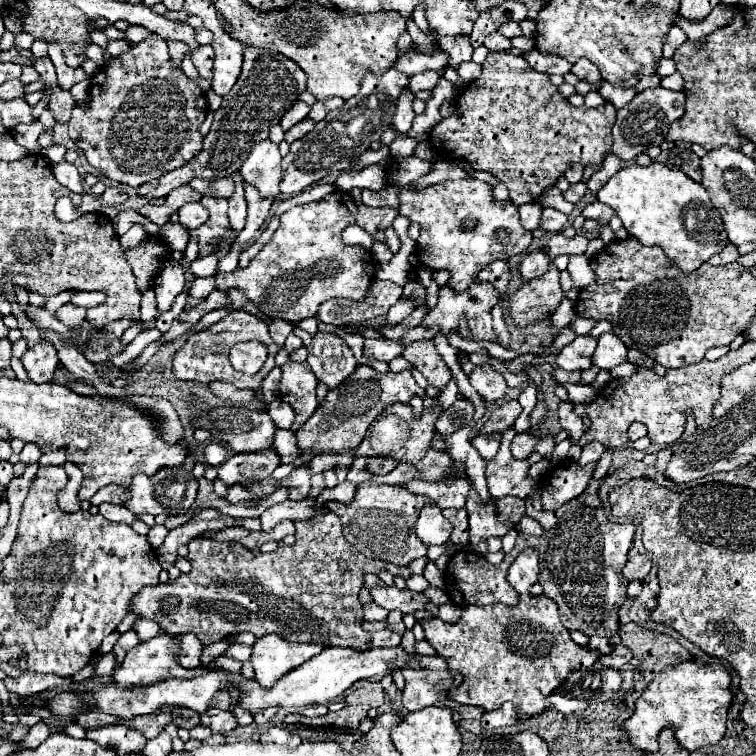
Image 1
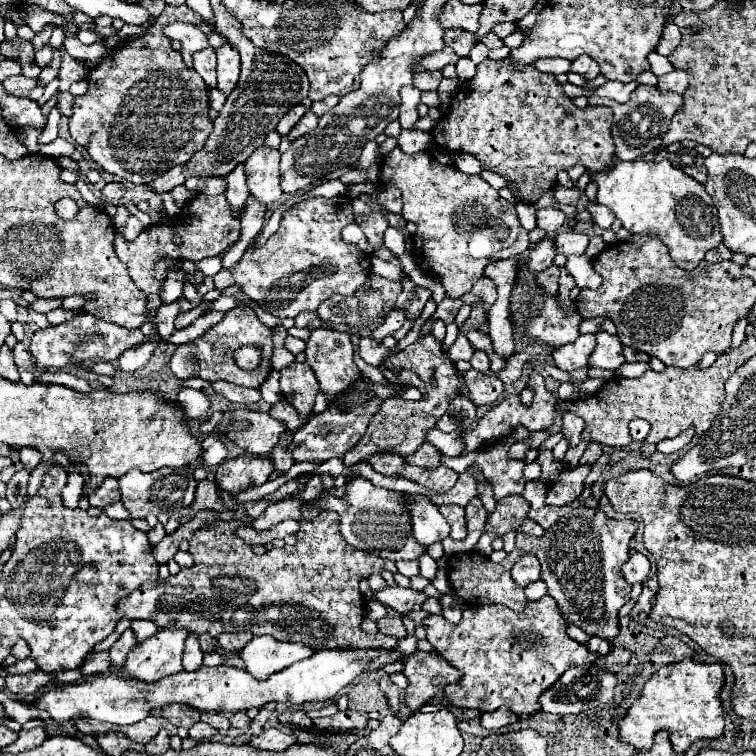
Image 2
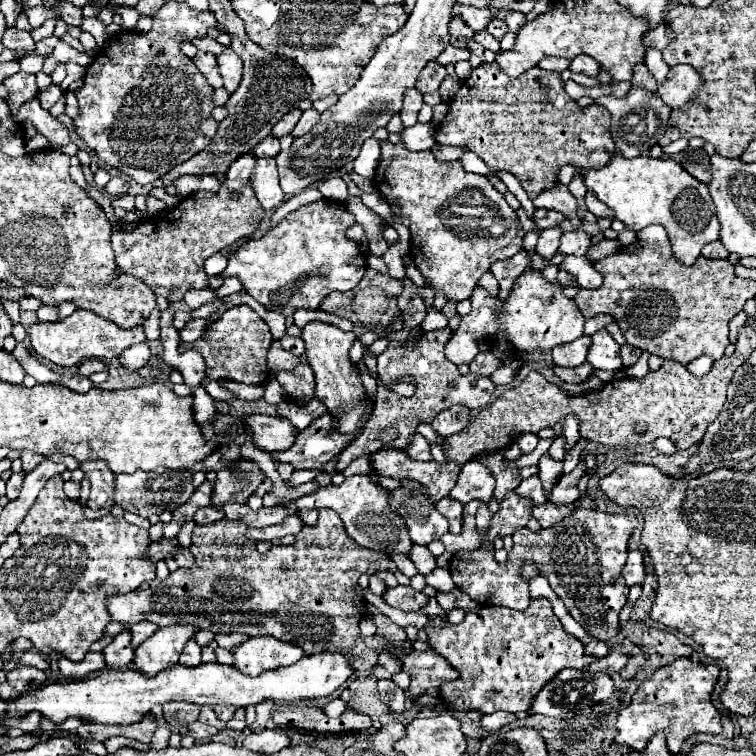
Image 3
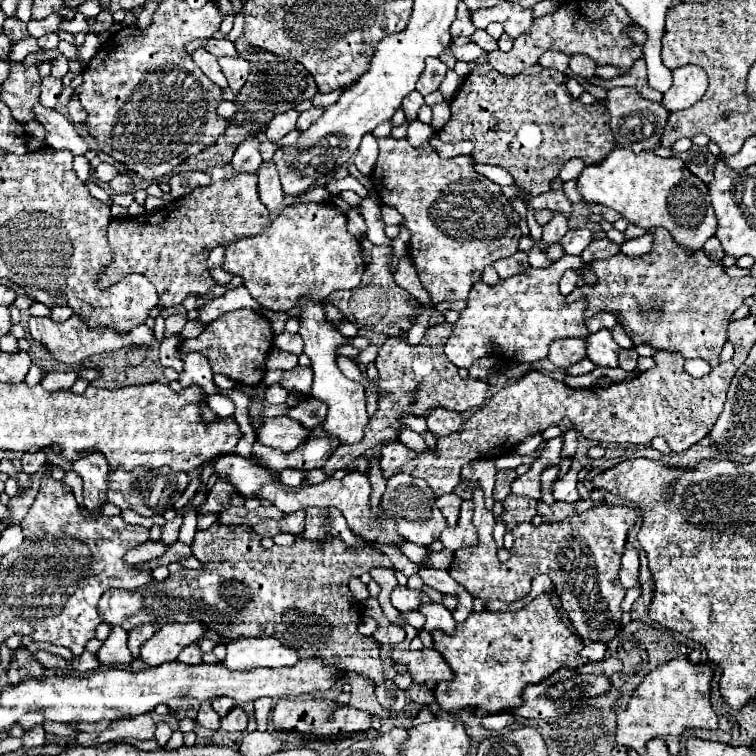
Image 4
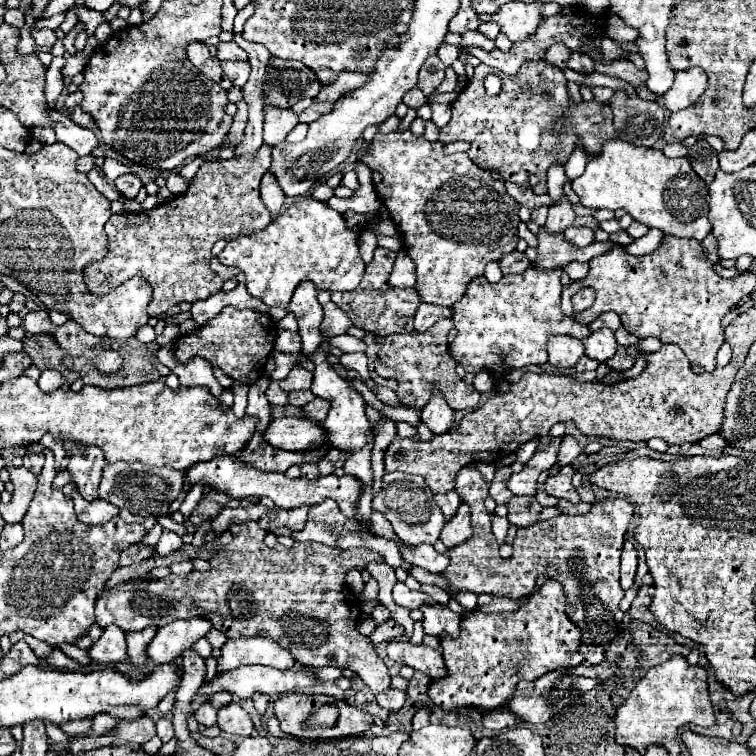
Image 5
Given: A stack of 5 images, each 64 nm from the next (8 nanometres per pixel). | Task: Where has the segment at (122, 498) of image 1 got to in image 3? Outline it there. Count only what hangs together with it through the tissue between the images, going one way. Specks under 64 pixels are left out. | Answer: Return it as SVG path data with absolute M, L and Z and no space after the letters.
M90 460L90 462L82 462L82 472L90 476L90 500L88 500L88 508L106 508L110 510L114 506L114 474L108 470L104 460Z

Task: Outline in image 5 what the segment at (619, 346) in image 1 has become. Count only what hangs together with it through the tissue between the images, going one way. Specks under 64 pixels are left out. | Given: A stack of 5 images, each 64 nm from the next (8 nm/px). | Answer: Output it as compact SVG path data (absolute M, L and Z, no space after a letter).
M600 328L582 342L586 346L586 356L590 356L592 360L596 360L600 364L608 362L616 354L616 348L618 348L614 332L610 328Z

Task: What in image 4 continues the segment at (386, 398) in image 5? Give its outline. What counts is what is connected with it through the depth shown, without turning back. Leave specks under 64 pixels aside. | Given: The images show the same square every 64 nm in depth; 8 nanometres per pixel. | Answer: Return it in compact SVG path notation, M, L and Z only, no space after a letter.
M339 356L336 359L336 362L342 370L342 373L350 380L360 382L364 387L367 386L368 380L362 376L362 373L360 372L357 365L349 358L349 357L343 357Z

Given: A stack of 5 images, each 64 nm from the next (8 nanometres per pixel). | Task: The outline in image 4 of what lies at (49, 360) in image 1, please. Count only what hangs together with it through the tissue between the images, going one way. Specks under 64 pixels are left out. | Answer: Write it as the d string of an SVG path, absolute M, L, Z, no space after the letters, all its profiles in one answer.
M72 314L66 322L54 322L50 318L36 318L36 316L32 316L28 320L28 332L30 332L30 338L40 342L42 348L54 360L64 362L64 364L76 364L76 362L88 360L92 356L108 354L108 352L114 352L114 350L120 350L120 348L126 348L126 346L132 346L132 344L134 346L146 346L146 344L150 344L154 340L154 334L152 334L152 330L146 324L136 326L128 334L118 334L114 328L108 328L108 326L90 328L78 314Z

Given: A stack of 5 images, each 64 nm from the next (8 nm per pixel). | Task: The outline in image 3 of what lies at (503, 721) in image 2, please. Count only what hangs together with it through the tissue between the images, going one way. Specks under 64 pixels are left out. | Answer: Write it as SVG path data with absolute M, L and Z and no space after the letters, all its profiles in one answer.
M500 710L500 712L494 712L494 714L484 714L482 716L482 728L490 730L490 732L496 732L496 730L500 730L502 726L506 726L506 724L510 724L514 720L516 720L514 714Z

